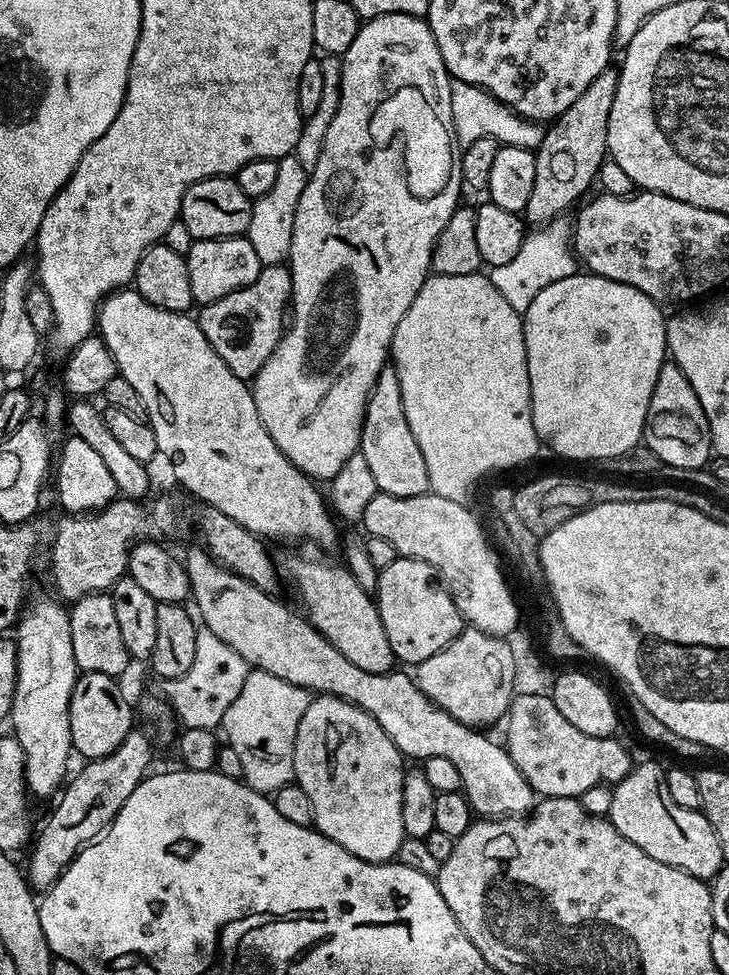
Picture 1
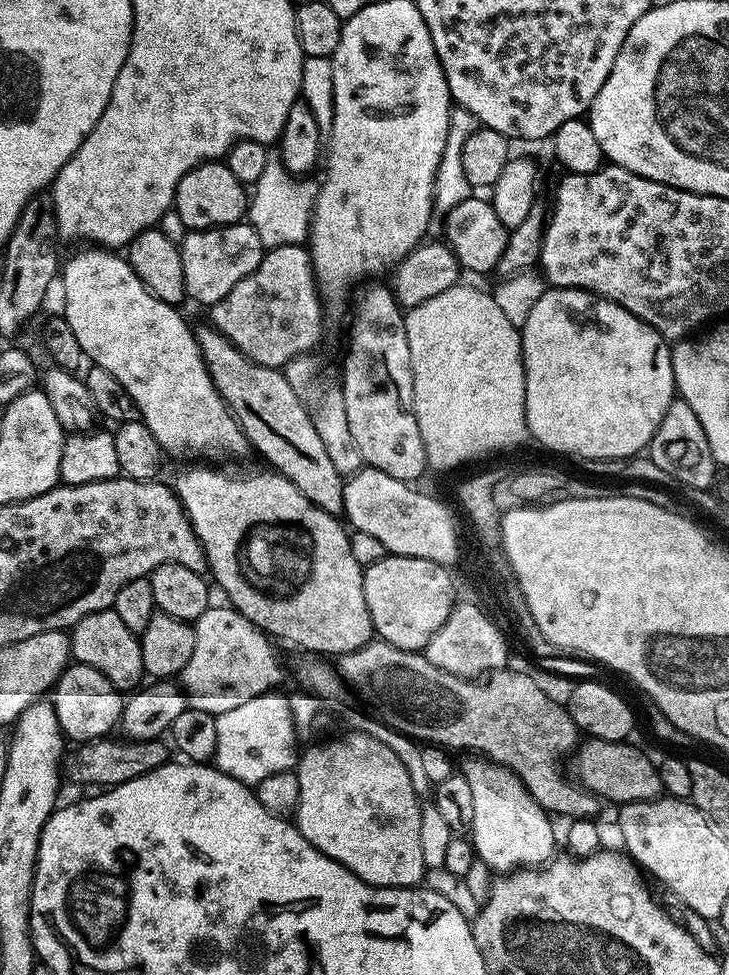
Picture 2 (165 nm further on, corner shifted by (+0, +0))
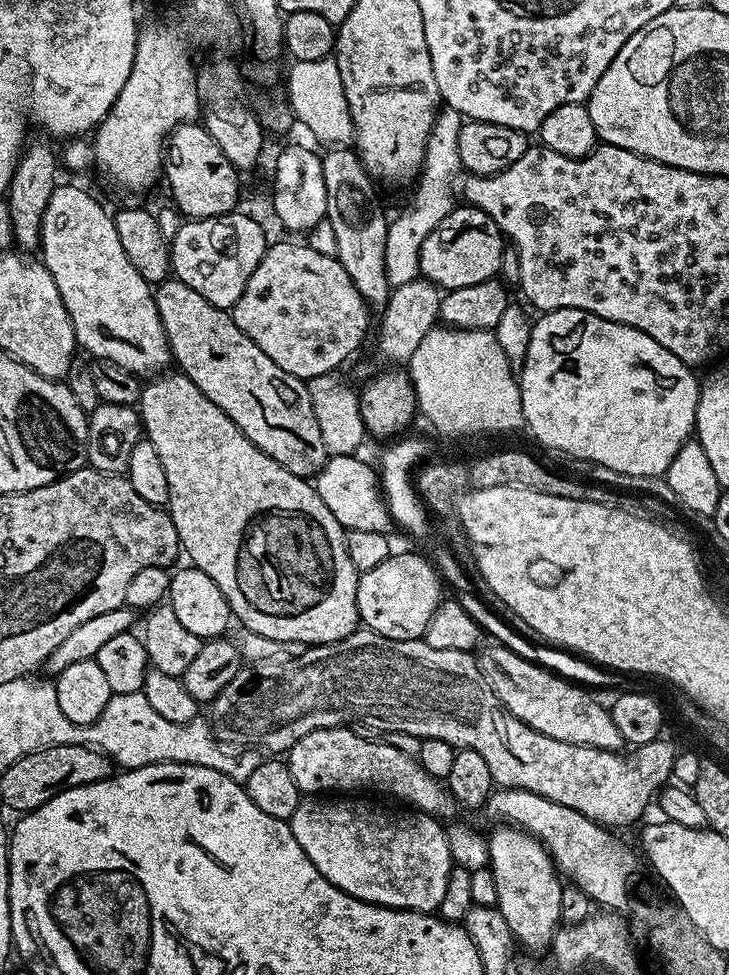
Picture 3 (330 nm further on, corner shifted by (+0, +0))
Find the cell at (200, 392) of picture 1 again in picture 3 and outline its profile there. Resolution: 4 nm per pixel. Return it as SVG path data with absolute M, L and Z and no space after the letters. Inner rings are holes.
M68 184L58 186L48 203L44 215L44 226L40 235L42 262L50 270L54 278L54 286L58 286L58 294L62 294L62 302L70 314L70 322L74 326L76 343L89 357L96 360L109 360L126 370L137 374L152 364L152 347L164 340L162 318L156 305L153 285L147 284L130 266L130 258L126 258L126 250L122 250L122 242L118 242L118 230L115 219L91 196L80 188Z

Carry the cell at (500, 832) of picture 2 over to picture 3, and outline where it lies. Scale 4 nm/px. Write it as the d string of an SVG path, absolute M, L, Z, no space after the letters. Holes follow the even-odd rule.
M515 826L497 828L500 829L493 836L487 837L488 863L497 883L497 905L515 943L537 954L543 953L561 923L562 884L556 881L558 869L535 836Z

